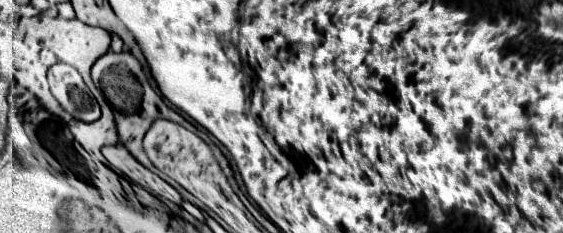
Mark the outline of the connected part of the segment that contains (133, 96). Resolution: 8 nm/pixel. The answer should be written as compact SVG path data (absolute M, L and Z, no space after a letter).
M109 50L107 54L103 54L103 58L99 58L99 62L95 62L93 70L101 70L101 84L99 84L99 88L101 88L101 92L105 94L107 102L111 104L111 108L113 108L113 112L115 112L115 116L117 116L119 142L125 144L125 148L127 148L143 166L147 166L149 170L155 170L155 168L149 164L149 158L147 158L145 150L141 148L141 140L143 140L145 132L149 130L151 122L157 120L157 118L165 118L165 120L173 120L173 122L183 124L187 130L199 134L199 136L211 146L213 154L221 152L221 150L217 148L213 136L211 136L207 130L195 126L193 122L189 122L187 118L183 118L179 112L175 112L173 108L169 108L169 106L163 102L163 98L153 90L153 86L149 84L149 78L147 78L145 72L141 70L141 62L139 62L131 52L123 50L123 52L117 54L117 52Z

